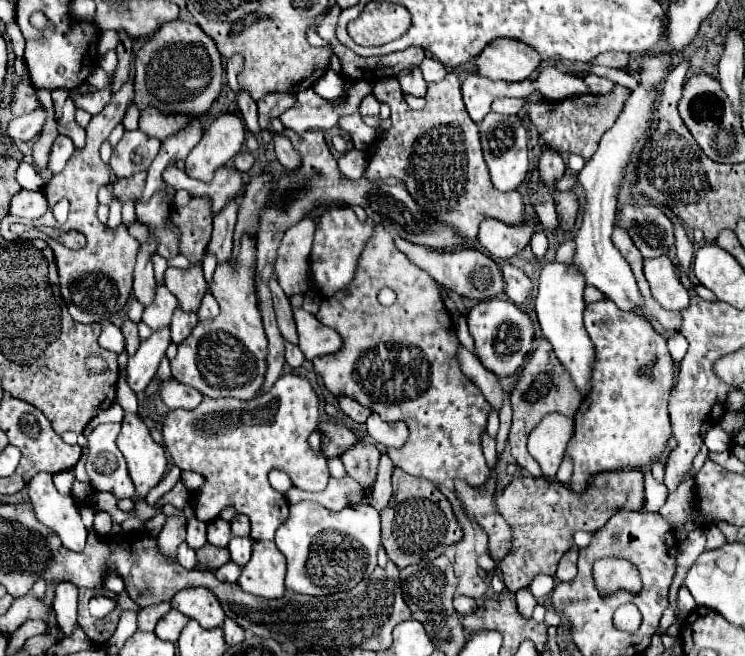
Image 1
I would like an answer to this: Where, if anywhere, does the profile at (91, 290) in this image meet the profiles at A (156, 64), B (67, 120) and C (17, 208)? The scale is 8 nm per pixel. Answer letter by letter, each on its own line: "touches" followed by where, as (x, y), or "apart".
A: touches (134, 90)
B: touches (84, 140)
C: touches (47, 203)

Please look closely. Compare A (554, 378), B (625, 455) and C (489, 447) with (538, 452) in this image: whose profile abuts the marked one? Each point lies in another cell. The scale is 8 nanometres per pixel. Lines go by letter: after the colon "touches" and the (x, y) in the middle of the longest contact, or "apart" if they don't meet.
A: touches (534, 429)
B: touches (571, 436)
C: apart

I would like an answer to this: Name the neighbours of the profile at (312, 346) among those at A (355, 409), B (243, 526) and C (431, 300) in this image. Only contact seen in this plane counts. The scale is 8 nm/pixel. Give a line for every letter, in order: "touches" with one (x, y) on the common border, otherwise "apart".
A: apart
B: apart
C: touches (335, 331)

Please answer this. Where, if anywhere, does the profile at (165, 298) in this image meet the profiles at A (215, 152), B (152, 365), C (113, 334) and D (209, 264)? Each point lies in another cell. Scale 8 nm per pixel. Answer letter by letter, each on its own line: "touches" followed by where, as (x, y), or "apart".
A: apart
B: touches (161, 328)
C: apart
D: apart

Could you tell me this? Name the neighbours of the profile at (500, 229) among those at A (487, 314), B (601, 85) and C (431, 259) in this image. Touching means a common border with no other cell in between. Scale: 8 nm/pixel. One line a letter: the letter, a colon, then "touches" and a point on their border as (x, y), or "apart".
A: apart
B: apart
C: touches (492, 256)

